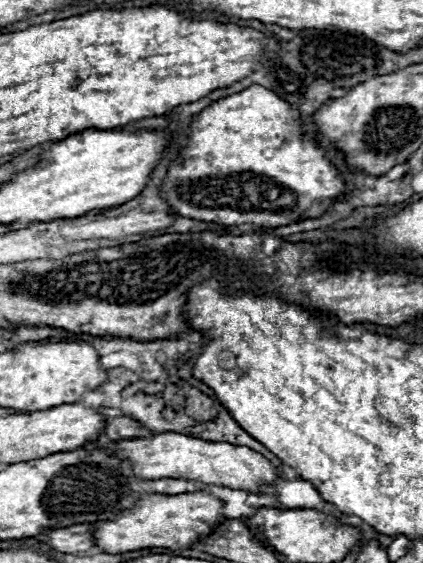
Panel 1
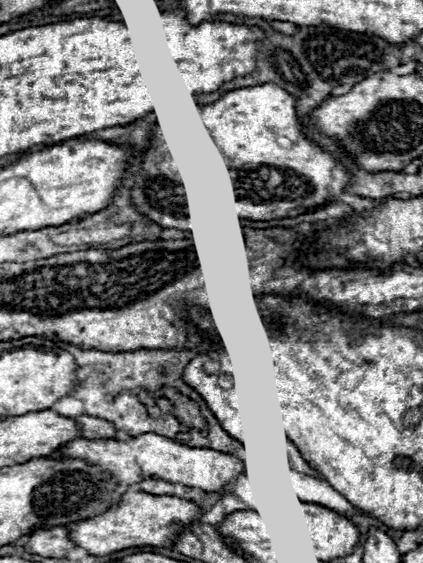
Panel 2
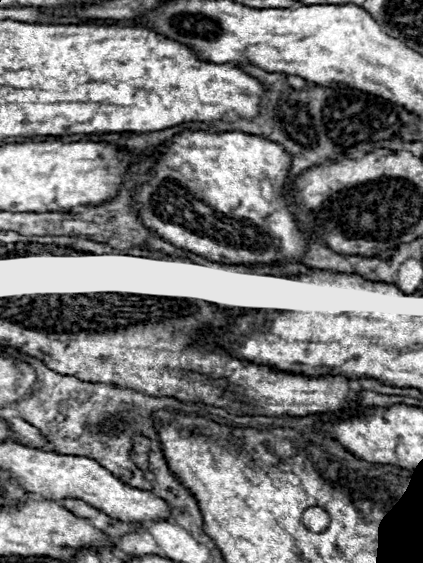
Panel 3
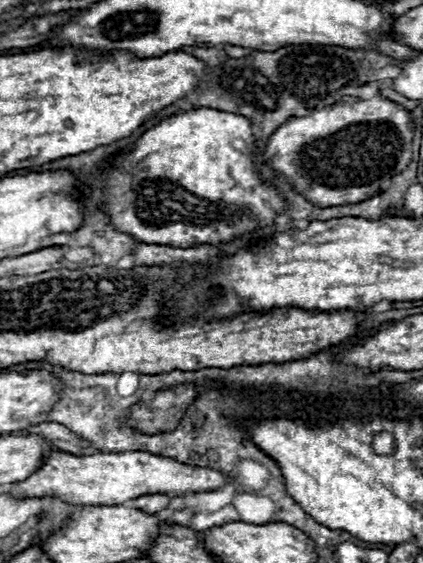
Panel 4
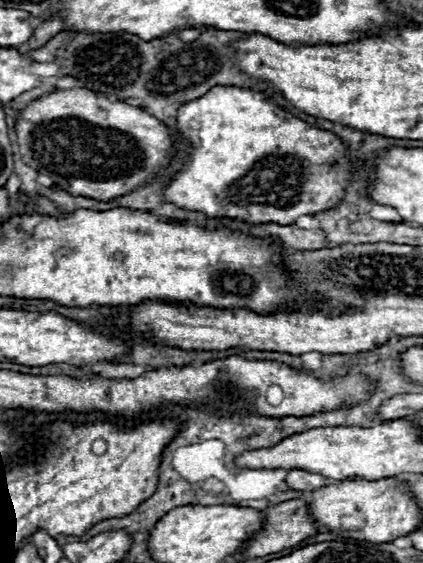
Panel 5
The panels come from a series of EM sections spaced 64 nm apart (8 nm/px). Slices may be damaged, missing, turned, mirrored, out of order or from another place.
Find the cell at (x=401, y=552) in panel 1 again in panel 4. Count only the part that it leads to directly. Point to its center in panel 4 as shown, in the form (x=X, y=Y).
(x=402, y=558)

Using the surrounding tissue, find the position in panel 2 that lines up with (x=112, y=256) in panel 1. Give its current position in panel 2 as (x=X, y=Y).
(x=95, y=262)

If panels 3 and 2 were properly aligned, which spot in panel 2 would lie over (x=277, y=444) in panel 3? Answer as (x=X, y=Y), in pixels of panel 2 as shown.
(x=363, y=353)

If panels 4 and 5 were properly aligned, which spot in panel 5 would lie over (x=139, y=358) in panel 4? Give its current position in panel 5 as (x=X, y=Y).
(x=301, y=336)

